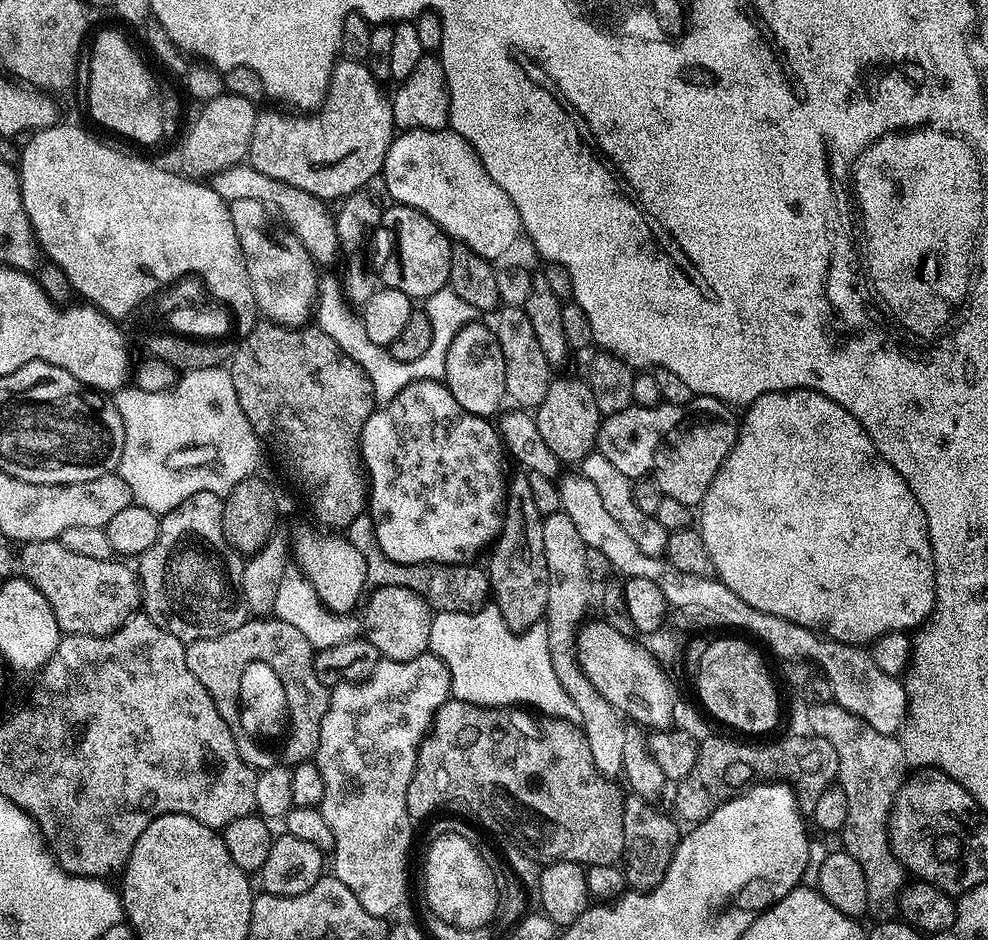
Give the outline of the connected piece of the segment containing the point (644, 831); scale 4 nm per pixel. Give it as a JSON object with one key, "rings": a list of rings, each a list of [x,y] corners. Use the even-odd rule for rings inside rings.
{"rings":[[[640,794],[625,795],[622,814],[624,831],[622,871],[627,887],[638,893],[652,892],[662,882],[662,878],[666,878],[666,870],[682,839],[682,831],[680,832],[679,828],[681,825],[671,815],[668,817],[666,813],[659,812],[648,800],[651,799]]]}

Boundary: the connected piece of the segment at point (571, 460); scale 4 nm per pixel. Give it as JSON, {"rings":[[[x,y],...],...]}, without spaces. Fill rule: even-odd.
{"rings":[[[553,379],[546,390],[546,398],[542,398],[542,402],[534,409],[534,415],[538,434],[542,434],[546,446],[550,446],[550,451],[560,459],[561,465],[579,465],[596,448],[596,435],[602,415],[594,402],[587,379]]]}

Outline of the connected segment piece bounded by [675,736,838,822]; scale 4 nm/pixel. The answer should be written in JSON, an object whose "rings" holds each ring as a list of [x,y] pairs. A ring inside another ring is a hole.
{"rings":[[[708,736],[705,740],[701,739],[698,756],[694,758],[694,768],[690,770],[690,774],[686,774],[684,780],[675,785],[675,815],[681,821],[705,820],[710,814],[714,814],[714,810],[739,796],[749,786],[765,782],[783,782],[796,793],[801,805],[811,805],[837,777],[832,772],[825,772],[825,769],[828,768],[828,764],[838,766],[838,758],[828,760],[828,756],[812,756],[812,752],[808,752],[801,738],[797,744],[791,745],[792,748],[796,748],[796,752],[792,752],[792,748],[776,752],[776,748],[768,747],[766,742],[739,744],[738,741],[727,740],[724,736]],[[800,748],[804,748],[804,752],[800,752]]]}

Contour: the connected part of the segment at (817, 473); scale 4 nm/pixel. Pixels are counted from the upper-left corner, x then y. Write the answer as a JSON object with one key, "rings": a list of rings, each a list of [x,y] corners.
{"rings":[[[792,388],[788,392],[764,392],[753,404],[747,405],[748,412],[738,424],[736,441],[720,469],[710,482],[704,501],[698,506],[698,531],[712,559],[715,575],[742,598],[754,610],[786,618],[798,626],[819,630],[831,640],[847,644],[871,645],[882,633],[908,632],[920,626],[936,605],[936,583],[934,582],[934,554],[928,537],[926,514],[918,506],[918,498],[906,486],[902,474],[882,458],[866,430],[838,402],[826,398],[826,394],[812,388]]]}

